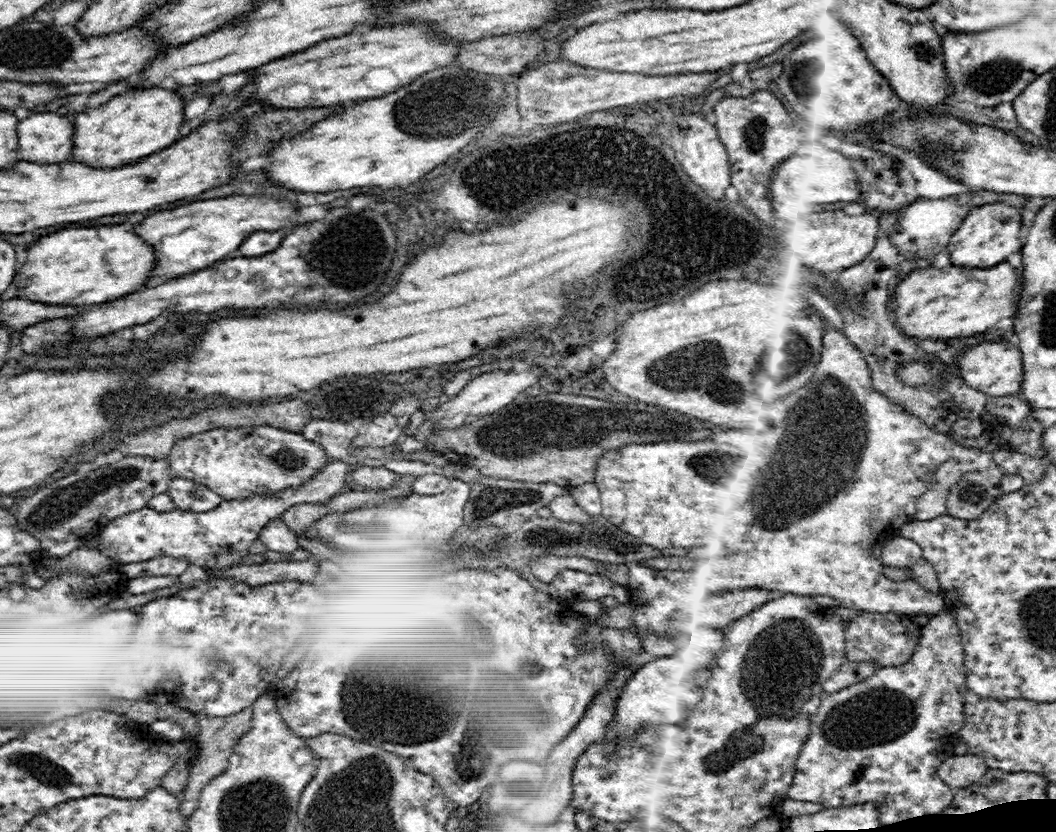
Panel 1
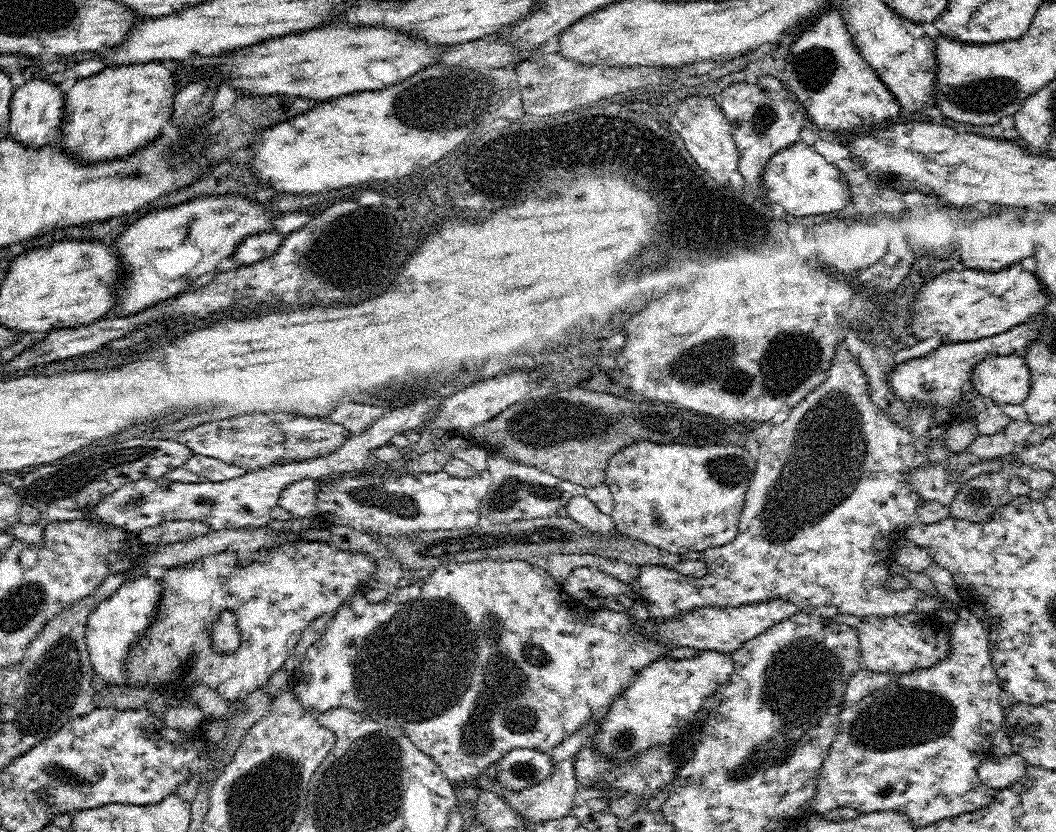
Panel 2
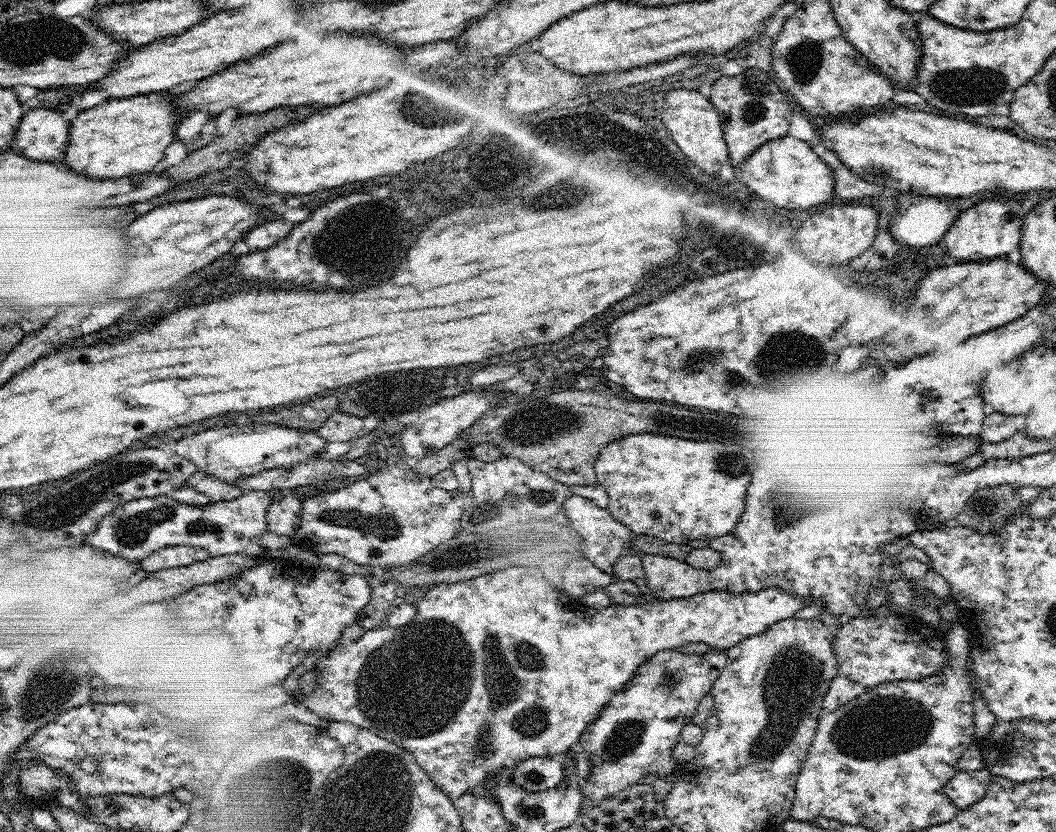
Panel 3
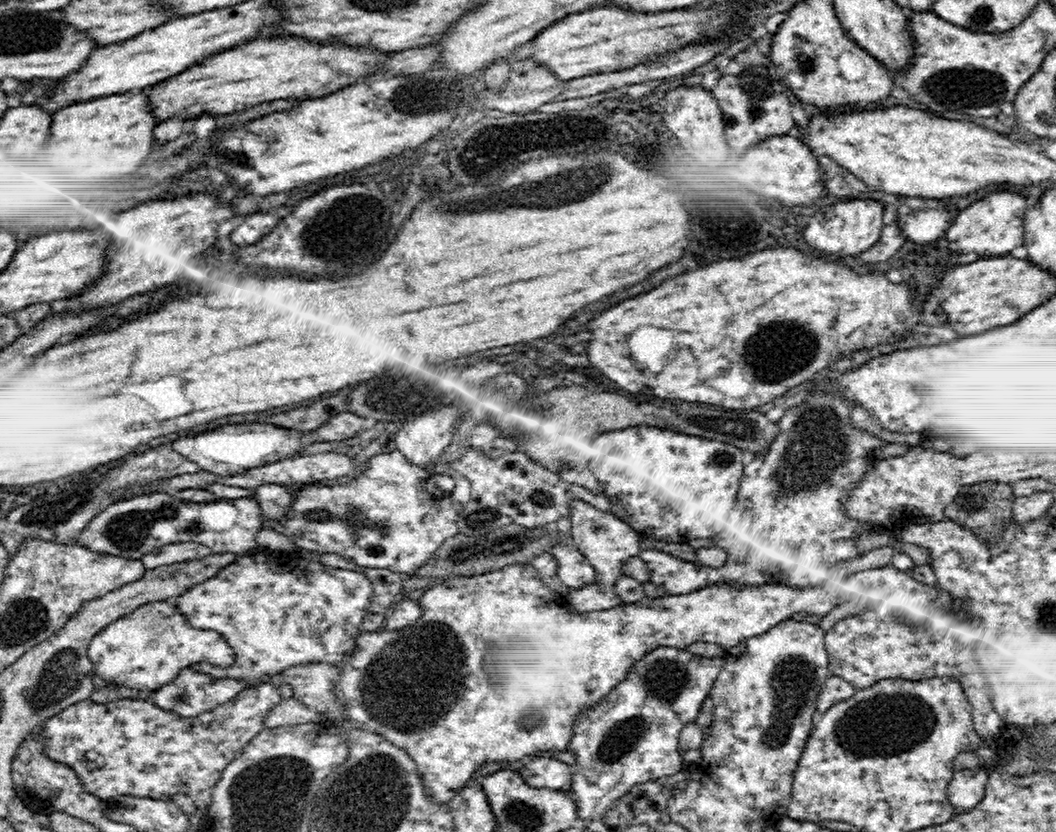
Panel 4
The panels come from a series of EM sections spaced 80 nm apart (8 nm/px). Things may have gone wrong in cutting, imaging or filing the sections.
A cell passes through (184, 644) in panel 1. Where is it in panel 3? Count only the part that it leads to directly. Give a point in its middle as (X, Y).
(279, 611)

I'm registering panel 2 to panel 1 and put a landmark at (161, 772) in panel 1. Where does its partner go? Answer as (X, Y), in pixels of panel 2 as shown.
(174, 773)

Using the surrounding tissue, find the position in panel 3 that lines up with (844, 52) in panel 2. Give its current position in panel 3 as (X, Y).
(834, 45)

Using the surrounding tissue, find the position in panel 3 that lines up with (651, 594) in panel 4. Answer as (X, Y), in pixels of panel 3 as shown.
(653, 595)

